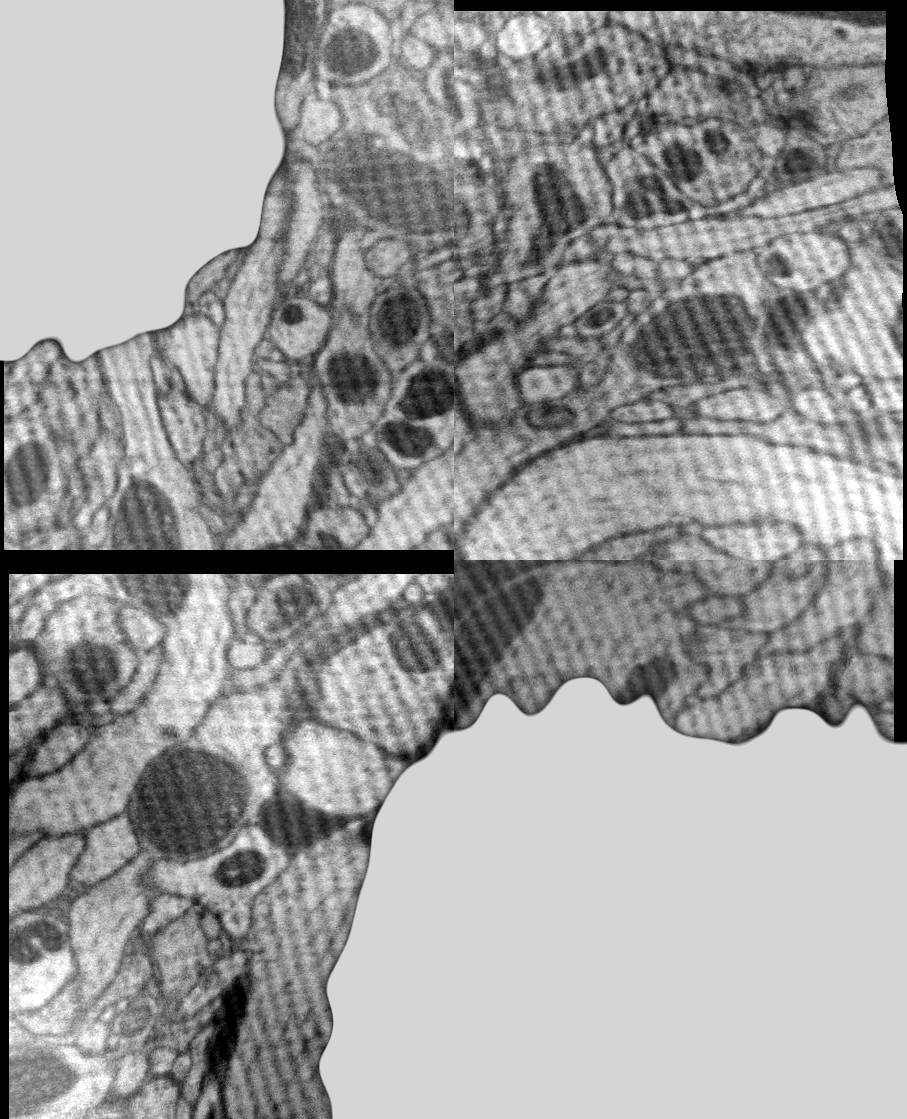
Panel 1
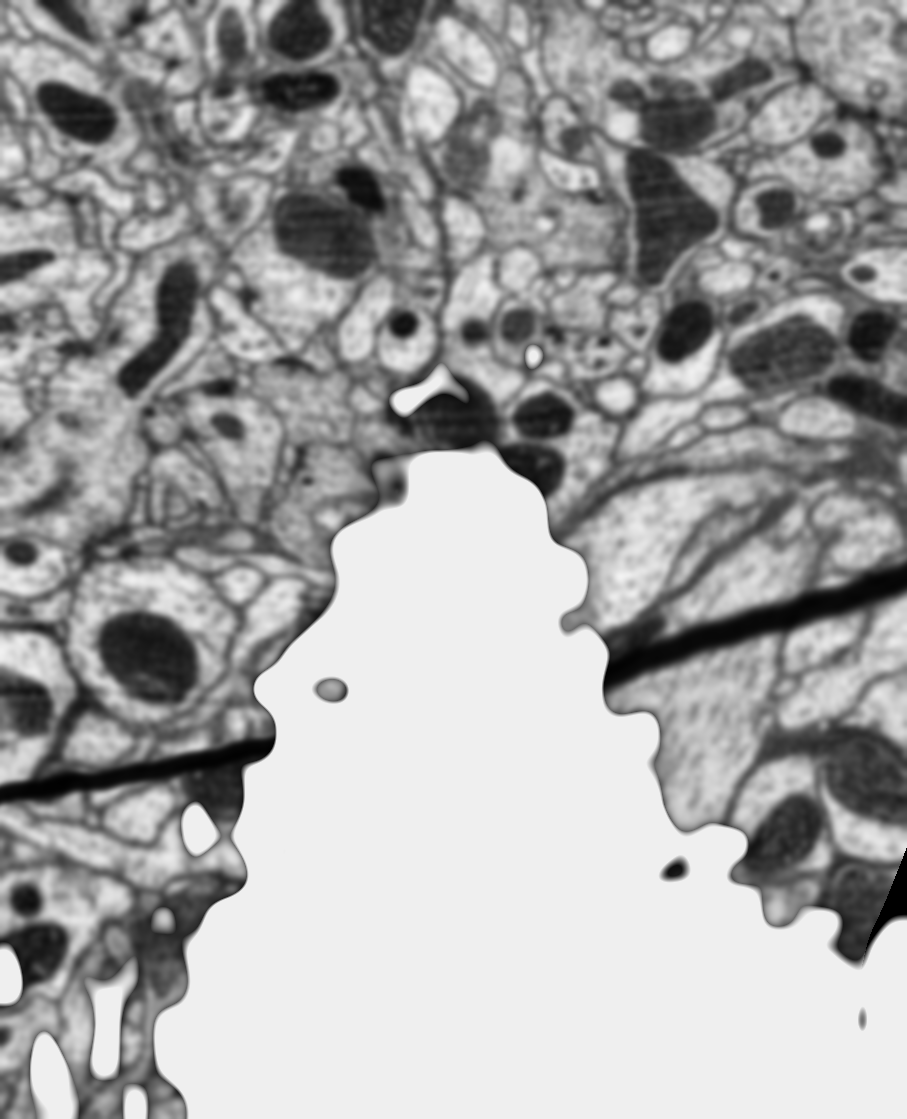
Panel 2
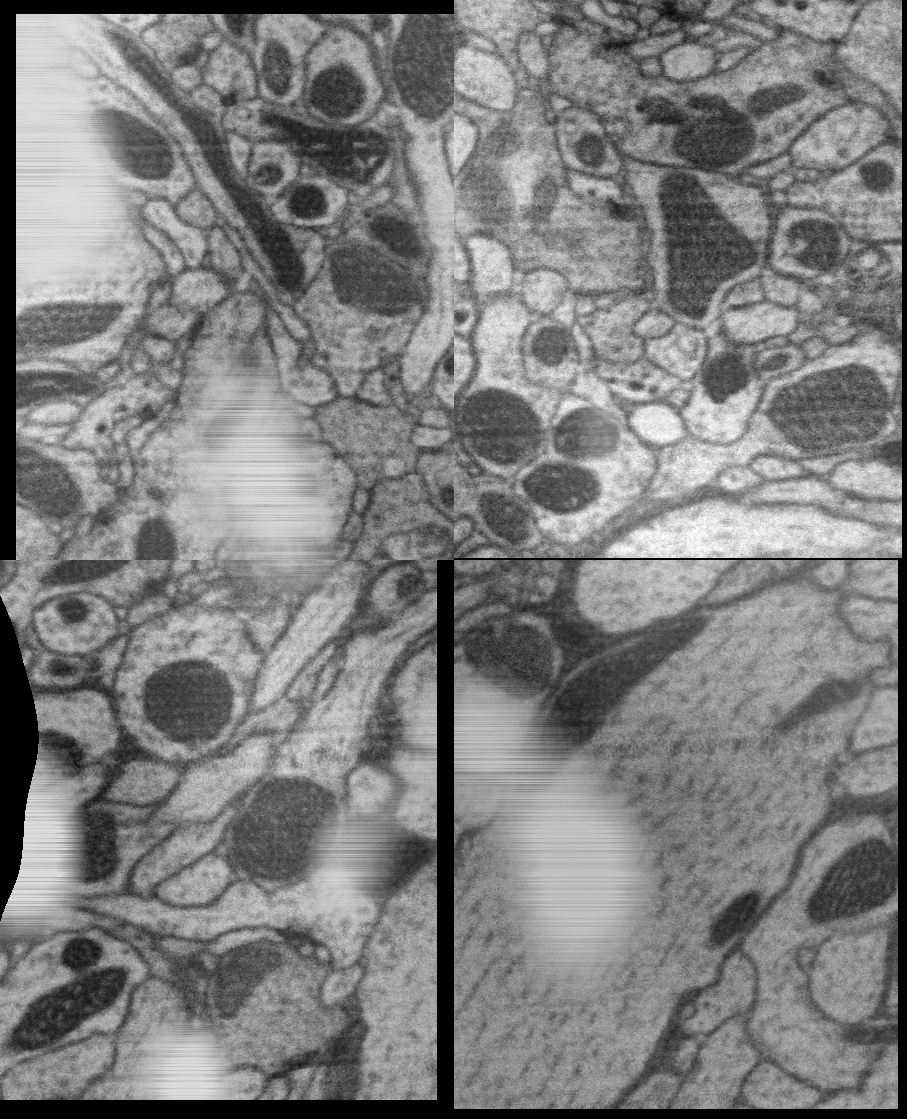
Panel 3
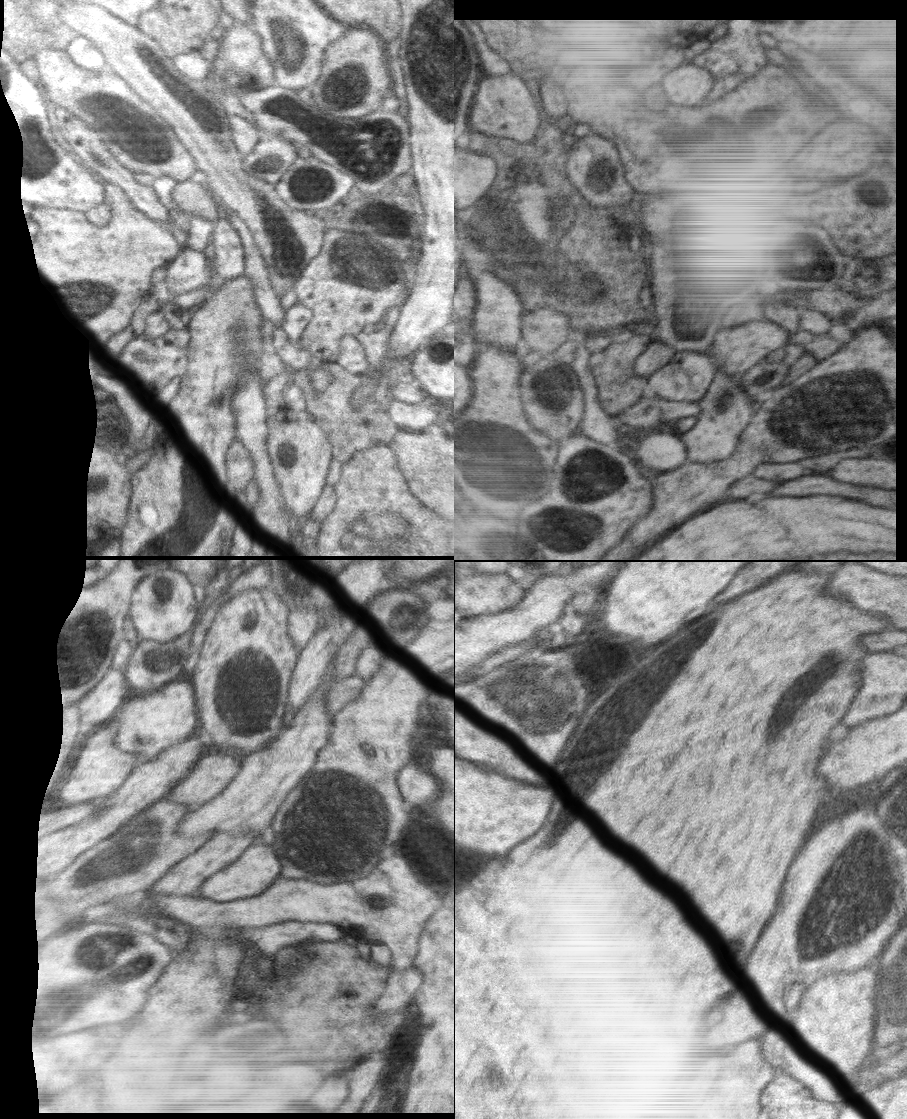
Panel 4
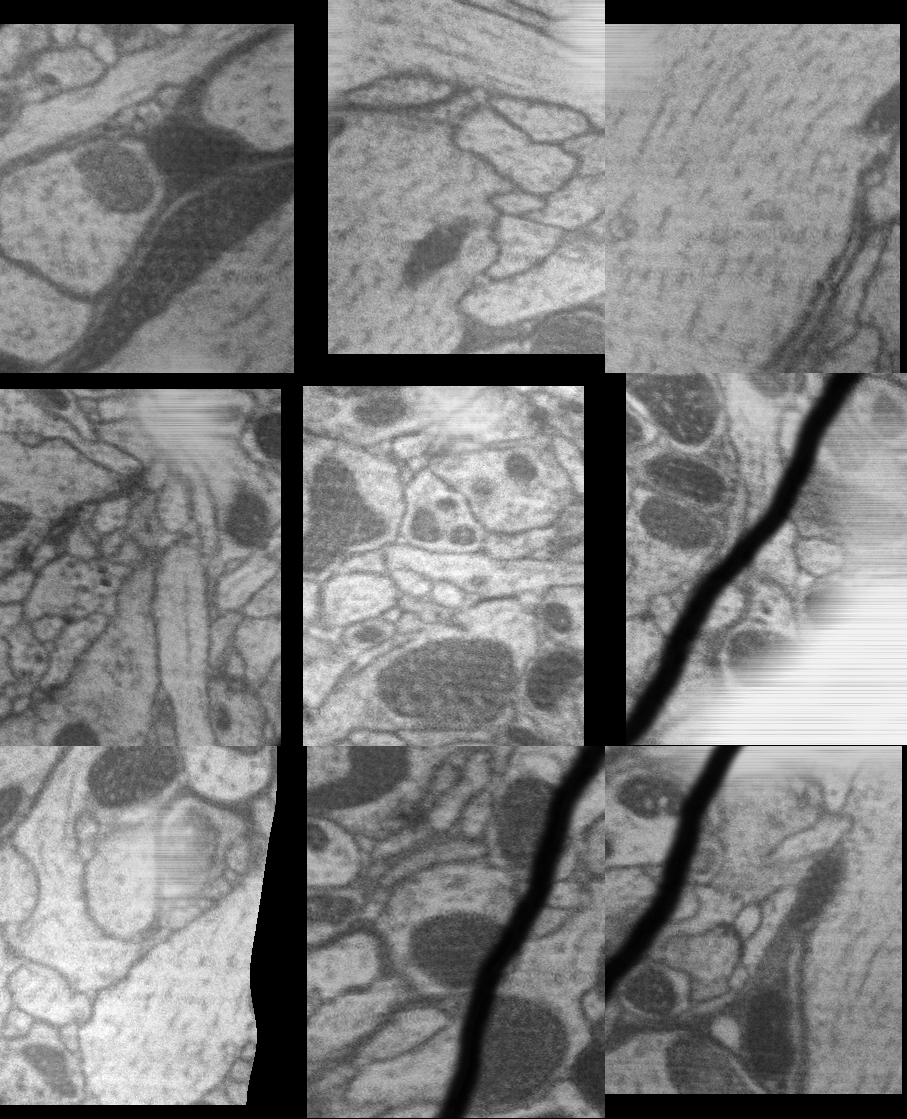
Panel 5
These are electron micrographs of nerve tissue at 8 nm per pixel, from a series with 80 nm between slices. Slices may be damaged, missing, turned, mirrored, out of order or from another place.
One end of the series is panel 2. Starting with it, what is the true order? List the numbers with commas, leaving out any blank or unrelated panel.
2, 3, 4, 5, 1

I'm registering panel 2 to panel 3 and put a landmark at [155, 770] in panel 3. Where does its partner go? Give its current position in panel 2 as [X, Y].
[118, 730]

